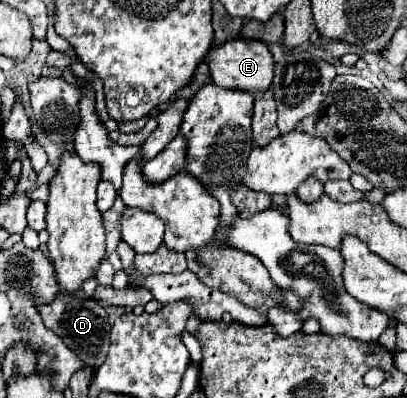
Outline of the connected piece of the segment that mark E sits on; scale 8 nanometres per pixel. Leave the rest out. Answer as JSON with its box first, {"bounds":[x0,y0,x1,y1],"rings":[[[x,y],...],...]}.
{"bounds":[208,38,274,98],"rings":[[[236,38],[220,48],[212,48],[208,60],[210,60],[210,74],[216,86],[230,88],[230,90],[244,90],[254,98],[264,96],[270,90],[274,78],[274,58],[264,42]]]}

